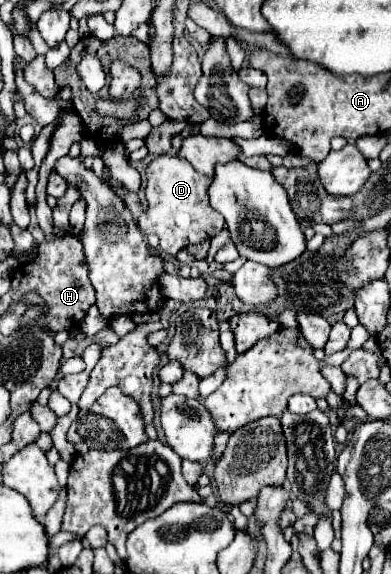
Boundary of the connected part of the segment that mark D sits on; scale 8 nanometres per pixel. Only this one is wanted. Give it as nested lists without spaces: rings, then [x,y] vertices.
[[[177,155],[155,157],[147,167],[145,195],[149,207],[137,219],[139,229],[145,235],[157,235],[161,241],[159,247],[169,255],[177,255],[177,251],[185,249],[187,245],[209,241],[225,225],[225,219],[221,219],[221,215],[217,215],[217,211],[209,207],[207,189],[211,181],[211,177],[197,173],[189,161]]]

